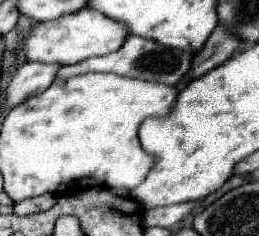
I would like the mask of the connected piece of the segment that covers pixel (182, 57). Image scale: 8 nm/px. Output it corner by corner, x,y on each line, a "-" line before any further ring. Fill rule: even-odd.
129,36
125,40
125,44
117,52
111,52
111,54
99,56
99,58
87,58
87,60
83,60
79,64
73,64
73,66
63,66
57,72
57,78
67,78
67,76
75,76
75,74
85,74
85,72
95,72
95,70
101,72
103,70
103,72
115,72
119,76
155,80
155,82
163,82
163,84
175,86
189,72
191,60
193,60
193,54
185,54
183,50
173,50
173,48
161,46
159,42
153,42
151,38

